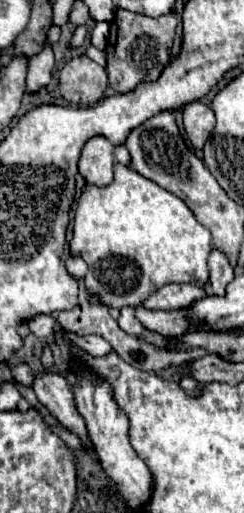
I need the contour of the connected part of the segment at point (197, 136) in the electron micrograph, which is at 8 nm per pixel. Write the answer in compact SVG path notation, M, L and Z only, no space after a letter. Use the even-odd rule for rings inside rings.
M201 102L185 104L183 106L183 126L185 126L185 134L189 142L193 144L193 148L201 150L215 126L215 114L209 106Z

